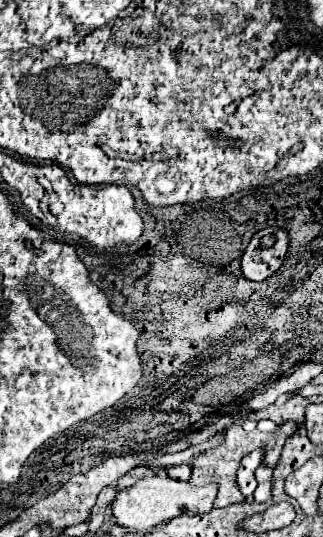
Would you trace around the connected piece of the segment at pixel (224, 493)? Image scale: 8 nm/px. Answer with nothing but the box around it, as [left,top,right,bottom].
[190,422,296,508]

